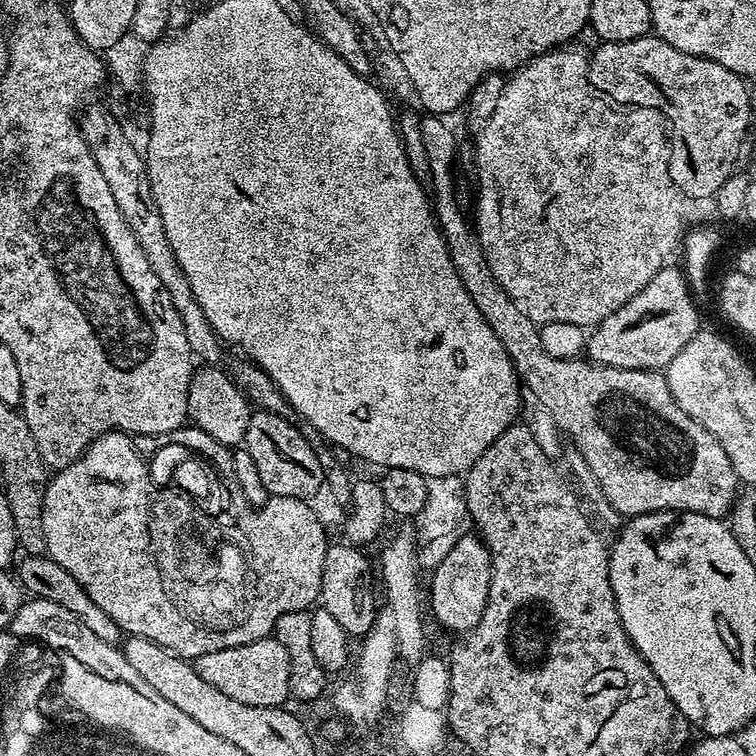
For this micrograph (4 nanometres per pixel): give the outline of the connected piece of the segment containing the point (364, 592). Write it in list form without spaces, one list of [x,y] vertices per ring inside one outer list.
[[[339,542],[340,544],[333,543],[331,547],[328,549],[328,553],[326,554],[326,558],[324,559],[324,565],[322,566],[322,586],[320,587],[320,598],[319,603],[322,605],[323,611],[329,612],[330,615],[342,625],[342,630],[346,630],[349,634],[349,637],[356,638],[364,638],[377,623],[376,620],[376,596],[372,593],[372,572],[374,576],[374,568],[368,565],[368,560],[363,556],[361,549],[359,547],[353,546],[347,542]]]

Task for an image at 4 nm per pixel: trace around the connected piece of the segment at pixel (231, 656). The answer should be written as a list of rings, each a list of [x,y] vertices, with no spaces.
[[[275,638],[255,640],[226,650],[214,650],[214,654],[202,654],[194,661],[196,672],[214,690],[222,690],[229,698],[246,706],[279,708],[290,696],[290,654]]]

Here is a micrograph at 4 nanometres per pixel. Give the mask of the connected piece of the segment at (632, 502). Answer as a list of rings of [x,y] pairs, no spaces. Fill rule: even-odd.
[[[431,114],[425,115],[421,119],[421,134],[422,142],[425,143],[426,156],[430,162],[430,174],[432,182],[430,185],[430,203],[433,212],[436,213],[436,222],[440,229],[440,233],[444,235],[444,241],[448,247],[450,254],[450,262],[454,262],[454,270],[458,274],[458,278],[462,282],[462,286],[466,286],[466,294],[474,302],[474,306],[478,306],[478,314],[482,314],[482,318],[486,318],[486,322],[490,326],[490,330],[494,330],[494,334],[498,338],[498,342],[502,342],[502,346],[506,350],[506,354],[512,360],[513,366],[516,367],[516,374],[520,377],[521,385],[525,389],[532,391],[532,396],[548,411],[548,416],[576,443],[576,448],[580,451],[580,456],[584,459],[584,464],[588,467],[590,475],[596,479],[596,484],[600,487],[600,492],[604,495],[604,500],[616,512],[621,512],[624,518],[634,516],[644,516],[647,512],[696,512],[702,516],[713,516],[715,518],[724,518],[731,513],[732,505],[736,503],[738,495],[738,477],[734,466],[730,462],[730,458],[726,458],[726,450],[722,450],[722,442],[718,442],[718,438],[714,438],[714,434],[710,434],[710,430],[706,430],[698,422],[694,422],[694,418],[690,418],[690,414],[686,414],[686,410],[682,410],[678,406],[678,402],[674,402],[674,394],[670,394],[670,386],[668,385],[667,375],[661,374],[659,371],[647,372],[646,370],[622,370],[621,368],[607,368],[603,364],[593,364],[584,358],[575,360],[559,360],[550,354],[546,354],[546,350],[542,346],[542,338],[540,337],[540,328],[530,318],[526,318],[526,314],[522,314],[522,310],[518,310],[518,306],[514,302],[514,298],[510,298],[510,294],[506,294],[506,290],[502,290],[502,286],[498,282],[498,278],[494,278],[494,274],[488,269],[486,262],[486,254],[480,245],[480,237],[476,235],[473,225],[470,223],[470,212],[464,209],[464,204],[460,201],[460,196],[456,193],[456,136],[450,129],[444,125],[445,121],[441,117]]]

